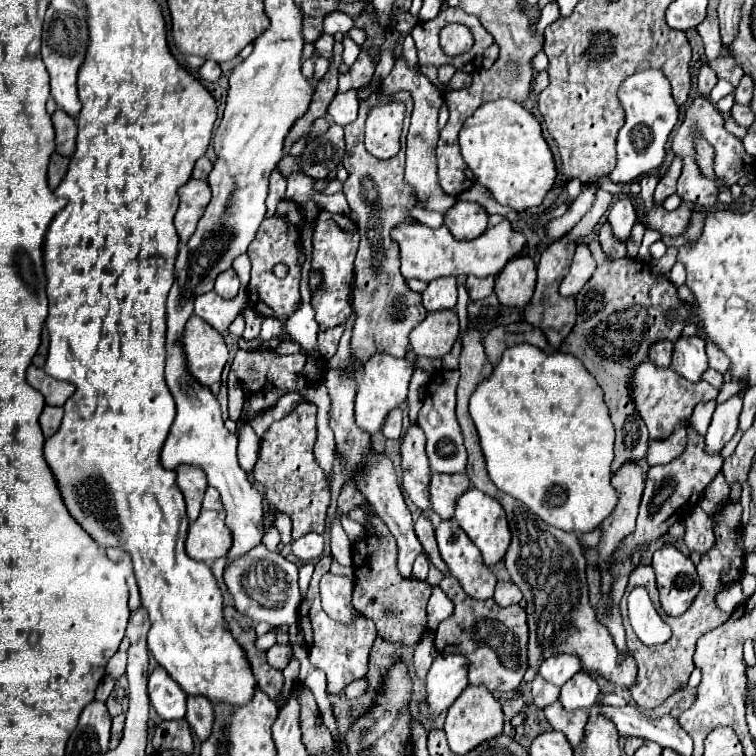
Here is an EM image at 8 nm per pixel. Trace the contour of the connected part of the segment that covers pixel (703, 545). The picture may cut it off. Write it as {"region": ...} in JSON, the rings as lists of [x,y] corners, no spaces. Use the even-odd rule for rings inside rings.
{"region":[[[695,507],[685,519],[685,545],[699,555],[705,555],[715,545],[713,519],[701,507]]]}

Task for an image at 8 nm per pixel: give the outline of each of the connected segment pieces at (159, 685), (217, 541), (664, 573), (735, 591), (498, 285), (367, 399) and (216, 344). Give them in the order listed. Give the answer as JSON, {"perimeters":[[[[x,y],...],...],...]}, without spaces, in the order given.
{"perimeters":[[[[159,665],[149,675],[149,699],[163,721],[185,717],[183,689]]],[[[201,510],[201,515],[189,525],[187,555],[197,561],[213,561],[225,557],[231,547],[231,533],[225,527],[223,511]]],[[[661,547],[653,553],[653,569],[661,607],[667,615],[683,615],[701,591],[695,565],[675,547]]],[[[739,580],[733,581],[733,583],[727,583],[727,585],[723,585],[717,591],[717,607],[721,611],[725,611],[725,613],[733,613],[735,607],[745,601],[745,595],[743,595],[743,589],[741,589]]],[[[529,257],[511,259],[495,279],[495,295],[501,305],[523,309],[535,289],[535,263]]],[[[383,353],[373,355],[363,367],[361,383],[357,383],[355,423],[369,435],[381,431],[389,411],[395,407],[401,407],[407,401],[407,387],[409,387],[411,375],[413,375],[413,365],[407,359],[393,359],[391,355],[383,355]]],[[[191,315],[185,325],[183,349],[187,353],[187,367],[191,375],[215,395],[221,385],[221,371],[227,363],[227,347],[223,337],[203,323],[197,315]]]]}

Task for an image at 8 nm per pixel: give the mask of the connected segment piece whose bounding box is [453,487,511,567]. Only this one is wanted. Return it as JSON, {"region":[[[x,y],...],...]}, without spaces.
{"region":[[[471,487],[463,495],[459,495],[459,499],[455,503],[453,519],[467,533],[467,537],[475,543],[475,547],[479,547],[479,551],[483,555],[483,563],[487,567],[495,565],[495,563],[499,563],[503,559],[503,555],[505,555],[505,551],[509,547],[509,541],[511,541],[511,533],[509,533],[505,511],[503,511],[503,507],[499,507],[499,503],[495,499],[481,493],[479,489]]]}

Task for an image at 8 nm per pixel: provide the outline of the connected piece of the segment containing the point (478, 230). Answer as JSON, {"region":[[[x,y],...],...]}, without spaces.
{"region":[[[457,201],[445,213],[445,225],[455,239],[475,239],[487,229],[489,213],[479,203]]]}

